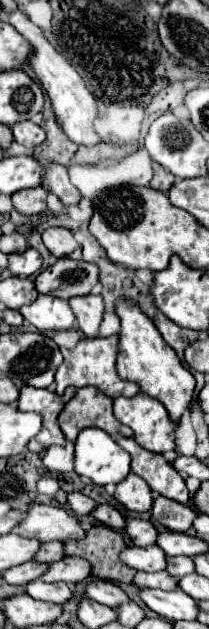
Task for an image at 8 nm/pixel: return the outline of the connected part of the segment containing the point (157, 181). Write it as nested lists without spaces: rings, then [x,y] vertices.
[[[158,163],[152,165],[154,169],[154,177],[150,181],[150,187],[156,189],[156,191],[162,191],[162,193],[168,193],[168,189],[174,185],[174,175],[170,175],[166,169],[162,169]]]

